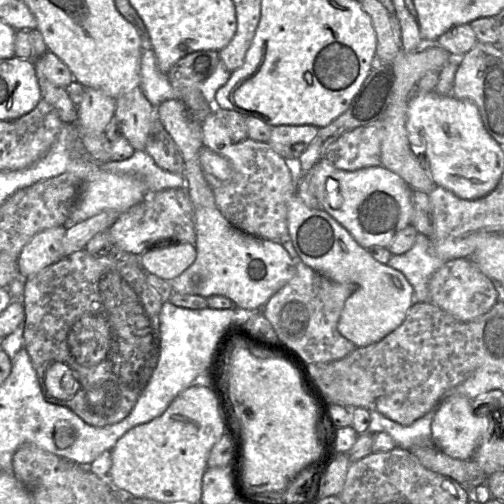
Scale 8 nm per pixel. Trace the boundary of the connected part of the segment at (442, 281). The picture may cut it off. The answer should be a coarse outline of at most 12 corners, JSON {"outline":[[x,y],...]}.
{"outline":[[469,258],[445,261],[429,302],[463,322],[498,301]]}

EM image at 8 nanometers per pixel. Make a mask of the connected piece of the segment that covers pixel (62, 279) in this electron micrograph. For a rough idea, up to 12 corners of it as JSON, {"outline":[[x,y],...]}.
{"outline":[[61,256],[25,279],[24,345],[58,404],[129,415],[160,355],[139,256]]}

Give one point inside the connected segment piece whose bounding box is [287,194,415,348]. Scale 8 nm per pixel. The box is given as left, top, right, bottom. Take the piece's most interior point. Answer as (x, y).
(381, 297)

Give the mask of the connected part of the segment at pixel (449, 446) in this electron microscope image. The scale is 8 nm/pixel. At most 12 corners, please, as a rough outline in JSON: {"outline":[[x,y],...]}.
{"outline":[[455,393],[438,404],[431,424],[437,448],[472,459],[479,419],[472,400]]}

